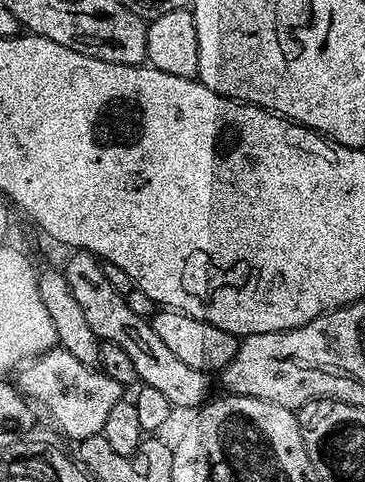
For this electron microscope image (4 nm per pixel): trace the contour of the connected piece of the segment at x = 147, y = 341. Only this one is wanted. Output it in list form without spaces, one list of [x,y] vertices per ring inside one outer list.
[[[74,252],[71,255],[66,266],[64,265],[68,288],[80,304],[95,336],[102,342],[111,342],[124,348],[124,352],[132,360],[132,368],[136,368],[138,382],[158,389],[170,401],[171,407],[179,406],[190,410],[201,407],[211,397],[211,375],[205,370],[197,370],[184,364],[184,360],[180,360],[162,343],[160,336],[156,336],[156,332],[150,327],[149,321],[137,315],[129,307],[123,294],[116,292],[116,288],[108,284],[108,276],[104,276],[99,259],[85,252]]]

